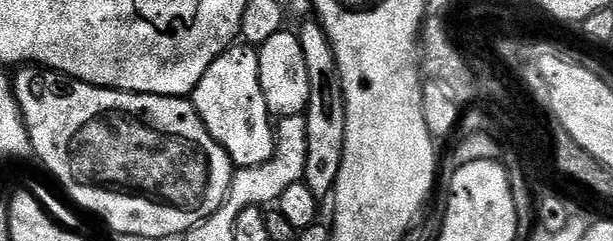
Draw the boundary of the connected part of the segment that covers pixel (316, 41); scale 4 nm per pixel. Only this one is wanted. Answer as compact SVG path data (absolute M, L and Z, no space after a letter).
M318 20L305 22L297 31L305 55L305 65L309 74L310 97L306 117L306 154L303 182L312 190L313 195L323 201L334 192L337 175L344 157L345 139L345 101L344 89L340 83L340 69L336 55L332 51L323 27Z

